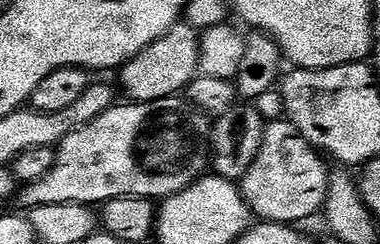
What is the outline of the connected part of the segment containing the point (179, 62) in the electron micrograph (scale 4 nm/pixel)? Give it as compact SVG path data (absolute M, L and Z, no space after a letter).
M178 20L163 37L155 40L143 52L139 52L120 67L121 90L130 103L154 102L180 95L198 77L199 48L201 34L189 27L189 23Z

